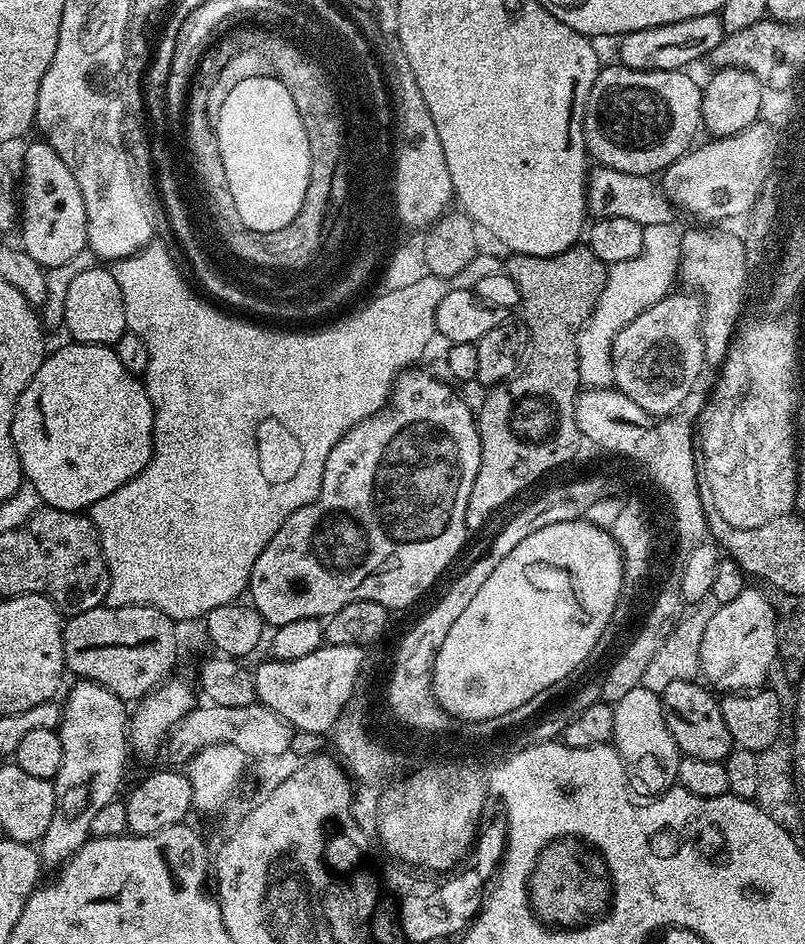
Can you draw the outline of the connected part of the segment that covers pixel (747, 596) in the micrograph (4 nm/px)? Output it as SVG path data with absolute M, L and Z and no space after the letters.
M745 586L734 602L722 604L714 618L706 622L700 651L701 677L717 693L748 694L759 689L756 687L767 678L772 664L776 663L776 611L767 595Z

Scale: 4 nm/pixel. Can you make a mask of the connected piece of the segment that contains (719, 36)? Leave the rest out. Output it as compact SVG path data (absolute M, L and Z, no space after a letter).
M719 15L686 18L682 22L670 22L646 30L634 30L619 37L619 63L639 72L674 72L687 69L691 60L708 58L725 36Z

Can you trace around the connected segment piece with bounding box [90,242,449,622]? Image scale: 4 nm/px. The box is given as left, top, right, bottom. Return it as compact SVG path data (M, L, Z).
M159 242L147 244L135 256L117 260L111 265L110 271L118 282L118 290L124 295L126 306L126 322L128 331L138 334L148 351L148 371L143 373L142 383L148 390L148 397L154 410L154 438L152 439L152 457L147 466L132 480L127 480L114 494L106 494L90 509L92 524L100 535L100 545L104 551L104 563L108 565L110 586L104 604L110 607L129 607L132 604L148 604L164 611L175 622L196 620L207 616L210 610L218 606L226 606L239 601L245 595L248 579L252 573L254 562L258 562L258 554L266 550L270 538L278 534L282 522L294 514L294 510L302 510L314 498L318 498L318 490L322 486L322 474L326 466L326 458L330 458L330 450L358 422L380 412L388 403L396 377L401 372L411 369L412 364L428 348L432 336L437 335L436 311L438 302L446 298L444 289L449 281L442 276L431 279L420 277L418 284L393 292L383 300L377 300L370 308L356 319L340 318L333 328L324 328L321 332L271 332L268 328L259 328L256 324L247 324L244 320L235 320L216 308L211 308L204 300L199 300L192 293L190 285L184 281L182 273L176 269L168 248Z

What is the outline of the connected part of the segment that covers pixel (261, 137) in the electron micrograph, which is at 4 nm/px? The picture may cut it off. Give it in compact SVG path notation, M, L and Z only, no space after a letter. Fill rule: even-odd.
M272 77L246 78L227 95L214 123L238 218L250 230L282 230L298 214L311 182L310 145L290 90Z

